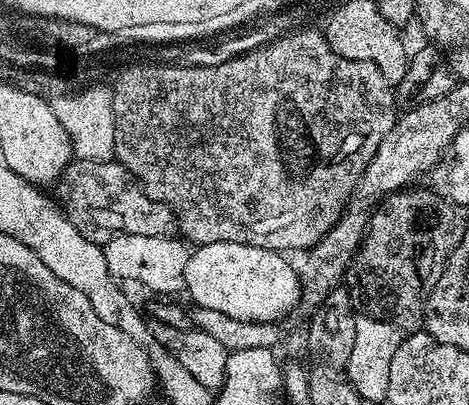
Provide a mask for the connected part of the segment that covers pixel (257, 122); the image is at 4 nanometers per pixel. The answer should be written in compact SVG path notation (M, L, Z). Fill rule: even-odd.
M302 35L291 37L271 49L261 50L250 57L244 57L244 60L232 61L232 64L221 65L217 69L133 69L131 73L124 75L123 81L119 81L118 87L114 87L112 99L115 160L132 172L132 176L140 182L146 195L150 195L150 199L160 201L168 206L170 211L174 211L177 230L181 234L185 233L183 236L193 246L199 247L210 243L246 243L250 247L277 251L307 251L315 247L326 233L339 223L340 217L346 212L346 203L353 200L356 184L360 182L370 159L374 159L382 139L386 139L386 135L390 135L394 127L398 116L398 97L386 75L382 75L382 71L378 71L374 63L362 63L362 69L352 69L354 79L342 81L346 85L328 85L322 77L322 69L318 69L318 47L328 41L324 37L316 39L317 36L308 35L312 37L310 41ZM310 43L314 43L316 47L308 49Z

